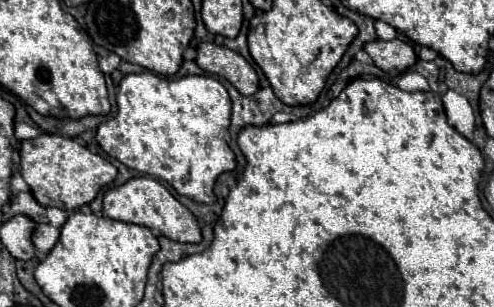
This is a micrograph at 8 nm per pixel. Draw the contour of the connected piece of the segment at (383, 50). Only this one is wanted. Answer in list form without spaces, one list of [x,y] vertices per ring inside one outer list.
[[[391,39],[391,41],[371,41],[363,47],[373,63],[383,69],[387,75],[397,77],[403,75],[407,69],[411,69],[417,63],[417,55],[413,47],[401,39]]]

